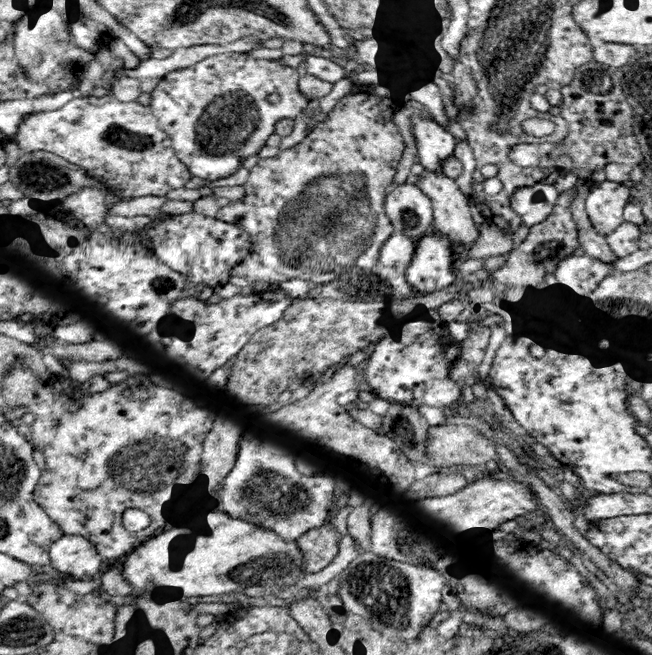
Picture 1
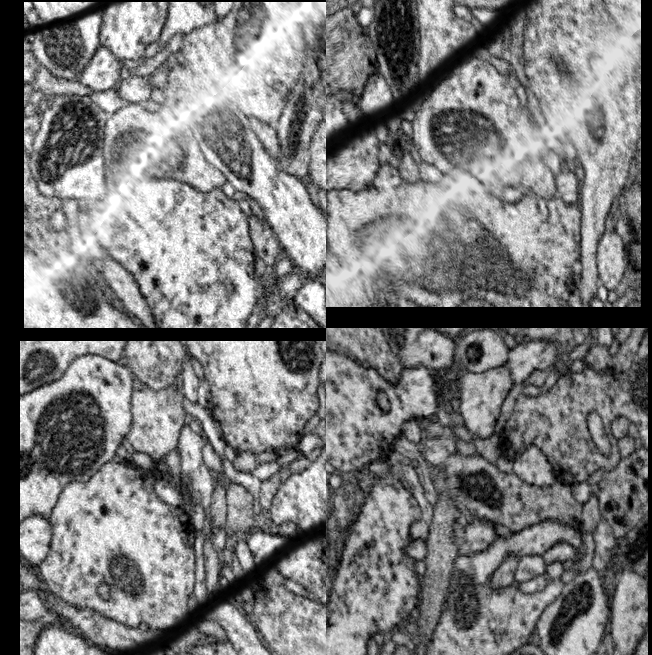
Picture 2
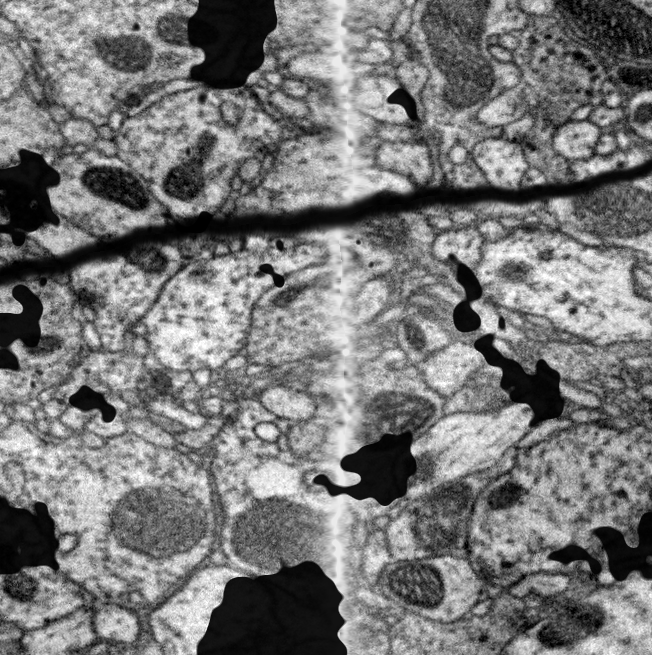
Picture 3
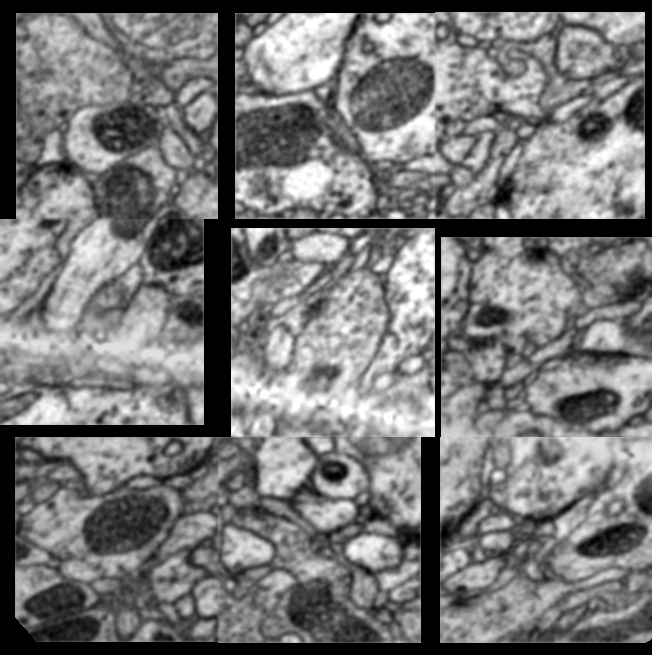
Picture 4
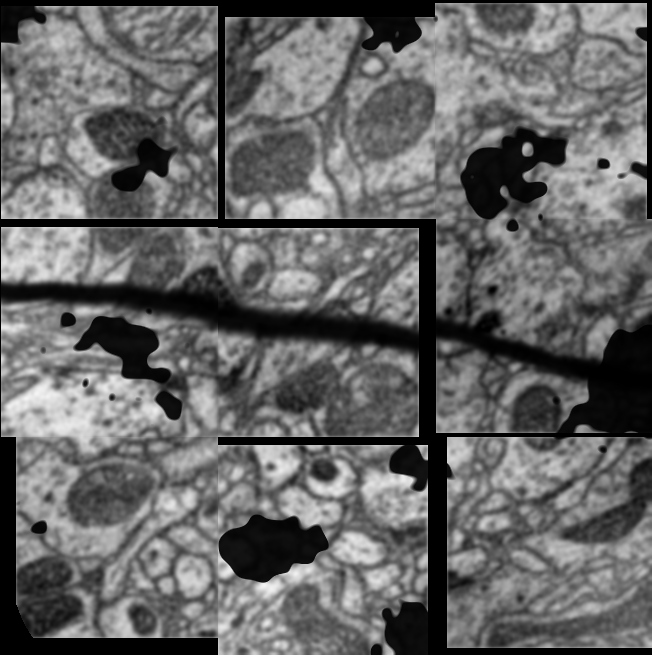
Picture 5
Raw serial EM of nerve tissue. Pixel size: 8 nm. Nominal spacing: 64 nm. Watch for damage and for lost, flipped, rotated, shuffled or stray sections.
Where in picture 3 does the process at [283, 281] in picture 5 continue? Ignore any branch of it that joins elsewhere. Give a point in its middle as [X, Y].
[285, 403]

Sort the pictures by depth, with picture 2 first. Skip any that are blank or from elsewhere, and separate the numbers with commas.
2, 1, 5, 4, 3

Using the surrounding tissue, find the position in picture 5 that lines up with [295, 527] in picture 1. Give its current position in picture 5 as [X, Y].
[236, 148]

